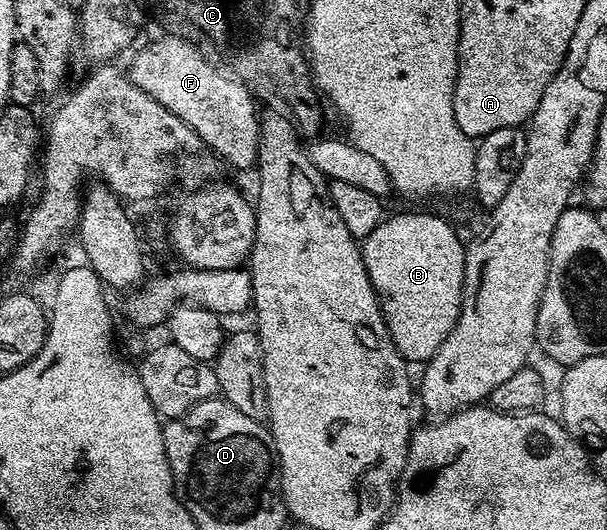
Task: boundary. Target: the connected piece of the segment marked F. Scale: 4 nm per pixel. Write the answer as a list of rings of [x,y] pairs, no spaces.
[[[172,33],[166,34],[167,37],[163,37],[161,39],[157,39],[151,42],[149,45],[145,46],[143,49],[139,50],[135,57],[131,61],[131,65],[129,69],[127,68],[127,76],[131,83],[133,83],[137,88],[141,91],[145,92],[147,96],[151,96],[154,100],[157,100],[159,104],[163,105],[163,107],[169,109],[171,113],[175,116],[179,117],[179,119],[185,121],[186,124],[189,124],[191,128],[194,129],[195,135],[198,136],[200,140],[204,143],[206,148],[211,147],[212,151],[217,153],[223,160],[227,161],[231,166],[237,169],[243,169],[245,167],[254,168],[256,166],[258,157],[259,157],[259,120],[260,118],[255,115],[255,103],[256,100],[253,98],[251,100],[251,95],[247,92],[245,86],[233,77],[229,77],[229,79],[221,79],[216,71],[216,69],[207,61],[205,61],[200,48],[189,40],[186,40],[182,37],[176,36]]]

